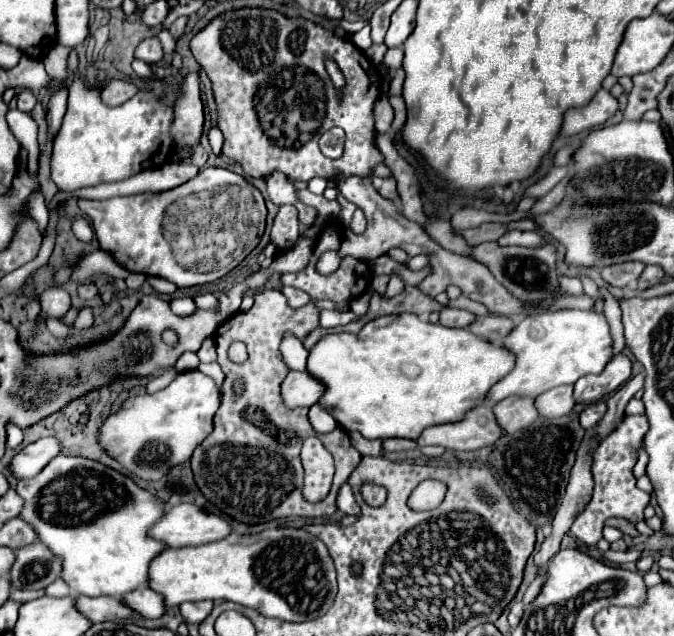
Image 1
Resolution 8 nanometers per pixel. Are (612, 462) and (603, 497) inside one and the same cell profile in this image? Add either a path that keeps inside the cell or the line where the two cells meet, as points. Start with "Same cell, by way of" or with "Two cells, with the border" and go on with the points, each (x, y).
Same cell, by way of (613, 481)

